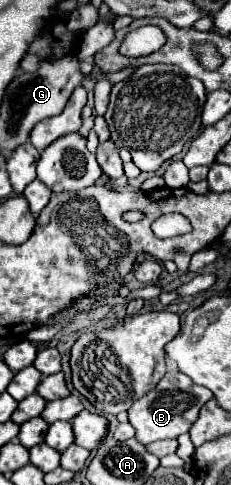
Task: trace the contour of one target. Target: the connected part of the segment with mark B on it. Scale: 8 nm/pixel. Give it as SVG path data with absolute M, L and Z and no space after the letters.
M168 371L162 377L162 381L152 391L148 391L142 399L138 399L128 411L130 423L136 429L136 439L148 445L152 441L174 439L186 433L192 427L192 423L198 419L198 413L208 399L212 399L212 393L206 387L196 385L188 375L180 371Z

